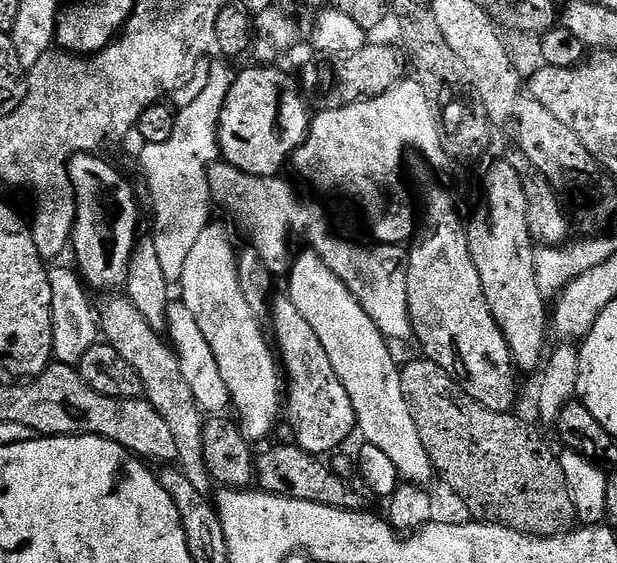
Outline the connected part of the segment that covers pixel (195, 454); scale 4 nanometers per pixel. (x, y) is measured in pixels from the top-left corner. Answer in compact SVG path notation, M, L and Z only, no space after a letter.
M127 297L111 299L101 311L99 309L99 329L107 344L114 347L128 368L136 374L141 382L144 398L167 425L176 447L178 471L187 477L195 490L208 496L212 492L213 475L204 459L202 447L205 419L190 386L183 381L180 363L173 349L166 342L161 343L160 334L150 328Z

